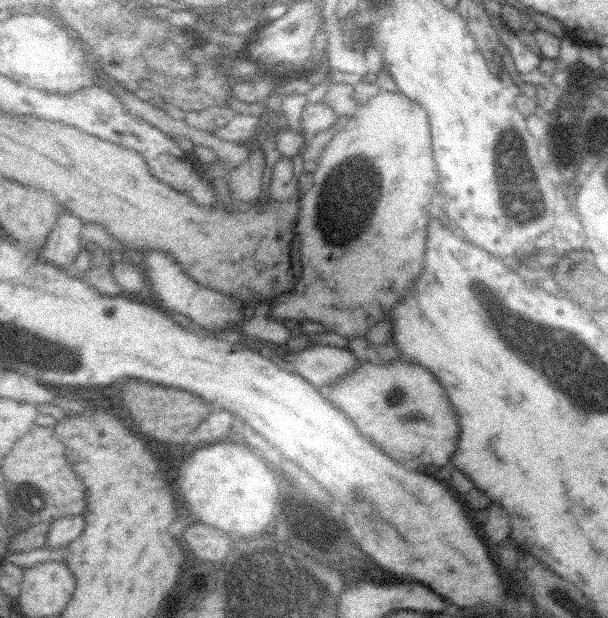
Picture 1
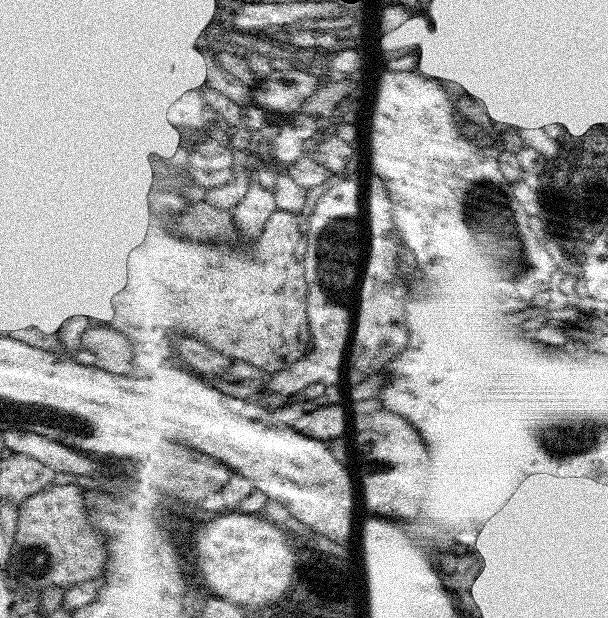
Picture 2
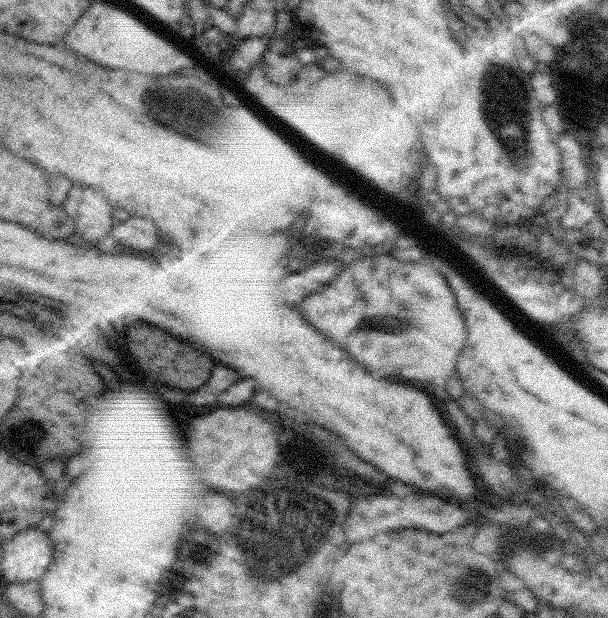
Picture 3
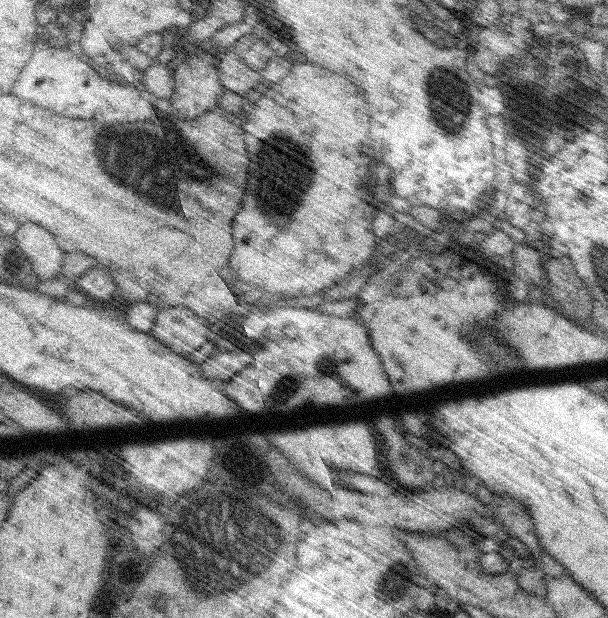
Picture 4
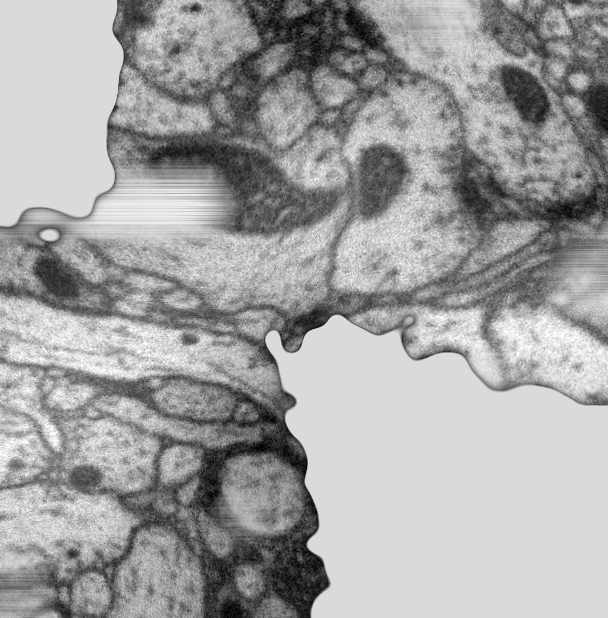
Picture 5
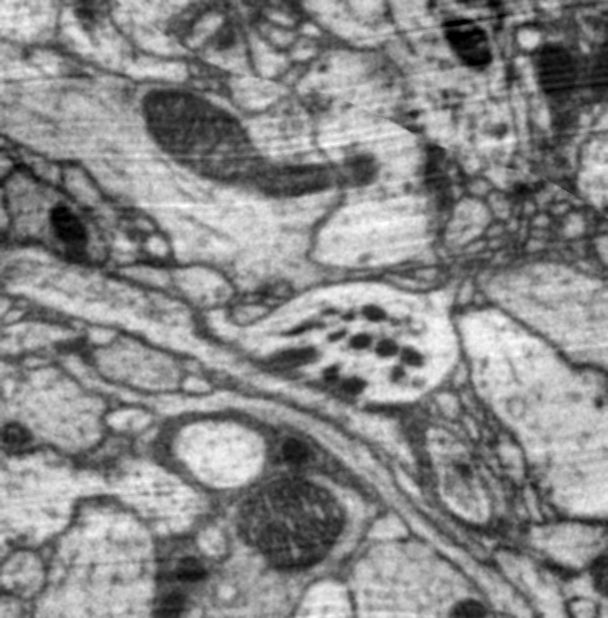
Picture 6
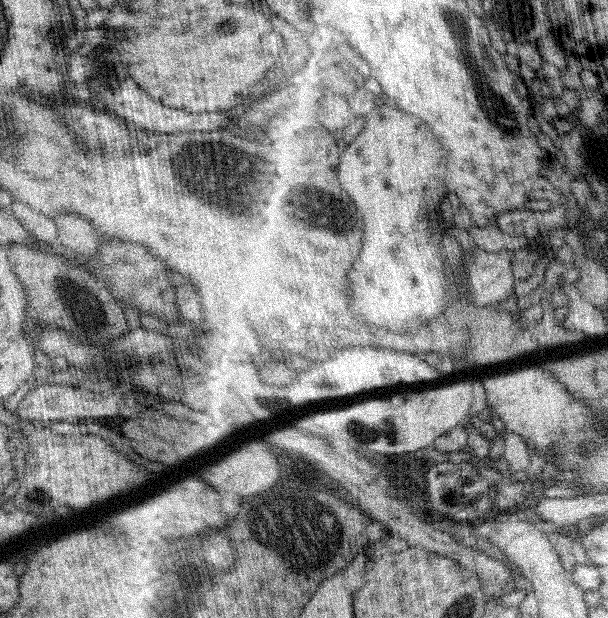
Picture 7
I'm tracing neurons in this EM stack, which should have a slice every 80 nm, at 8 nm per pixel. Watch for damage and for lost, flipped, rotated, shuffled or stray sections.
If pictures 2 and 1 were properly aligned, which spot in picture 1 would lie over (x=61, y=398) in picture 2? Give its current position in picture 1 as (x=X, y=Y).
(x=49, y=327)

